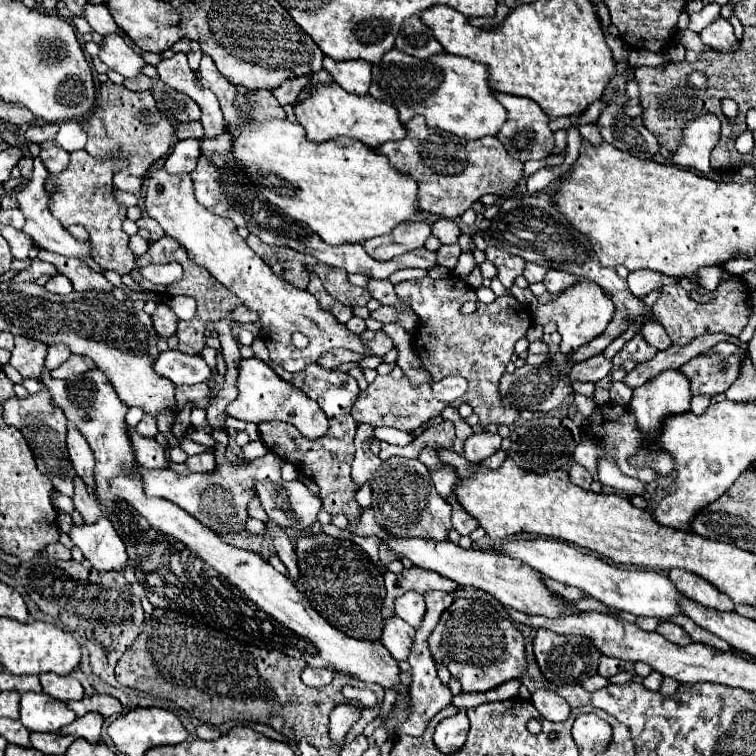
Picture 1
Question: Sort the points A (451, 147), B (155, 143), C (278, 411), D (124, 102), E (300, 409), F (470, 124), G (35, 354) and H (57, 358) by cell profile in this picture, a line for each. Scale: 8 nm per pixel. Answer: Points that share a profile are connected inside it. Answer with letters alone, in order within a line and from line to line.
A
B D
C E
F
G
H

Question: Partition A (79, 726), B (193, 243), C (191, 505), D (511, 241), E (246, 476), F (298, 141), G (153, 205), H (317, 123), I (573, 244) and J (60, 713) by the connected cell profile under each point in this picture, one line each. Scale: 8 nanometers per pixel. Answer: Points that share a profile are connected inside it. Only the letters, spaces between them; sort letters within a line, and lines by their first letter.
A
B G
C E
D I
F
H
J

